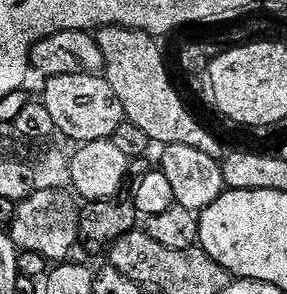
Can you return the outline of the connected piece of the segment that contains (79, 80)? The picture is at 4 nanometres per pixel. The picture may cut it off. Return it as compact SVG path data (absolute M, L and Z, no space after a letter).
M67 74L48 78L41 101L47 105L54 118L58 134L65 135L76 144L112 138L117 125L124 122L121 100L103 75Z

